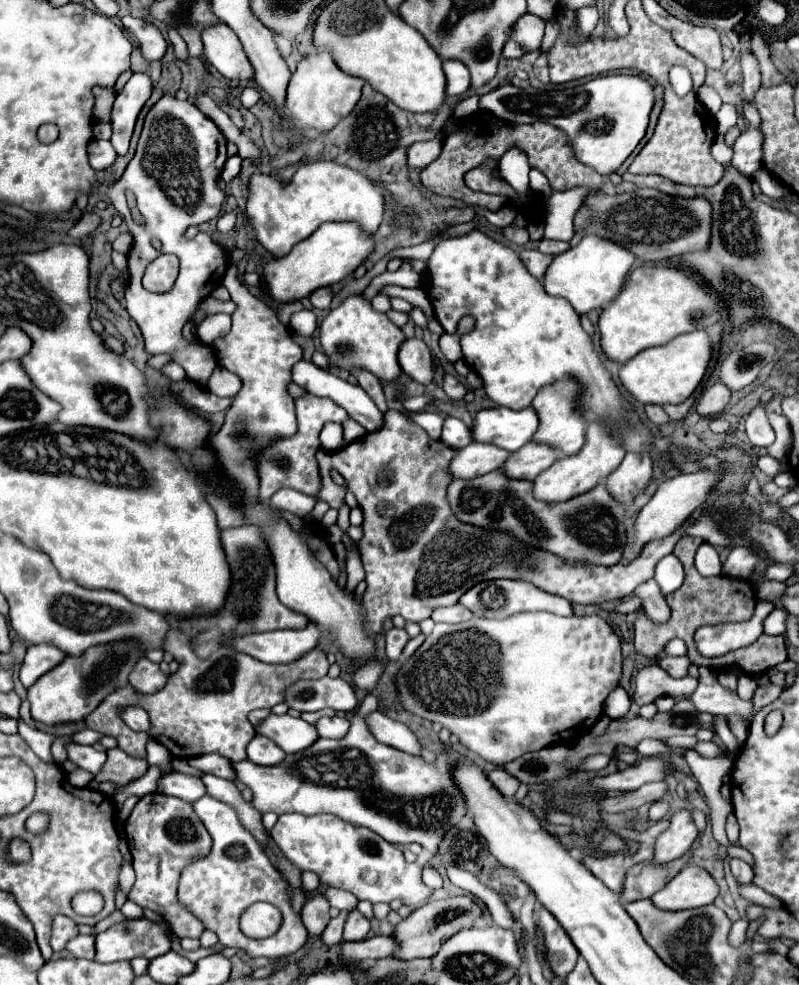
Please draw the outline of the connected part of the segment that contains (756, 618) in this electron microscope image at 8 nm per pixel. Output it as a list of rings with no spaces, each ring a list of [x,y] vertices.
[[[759,600],[751,620],[741,624],[719,624],[719,626],[701,626],[695,632],[695,646],[703,656],[723,656],[731,650],[745,648],[753,644],[763,634],[763,620],[775,608],[773,602]]]

